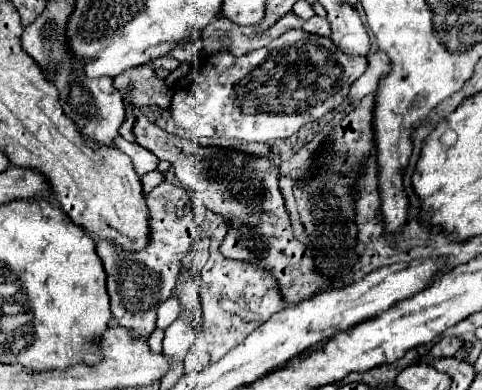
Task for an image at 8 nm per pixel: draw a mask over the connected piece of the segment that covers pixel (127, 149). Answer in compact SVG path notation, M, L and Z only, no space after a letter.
M118 136L118 140L116 140L114 144L116 144L118 150L122 150L126 156L130 156L136 174L146 174L146 172L150 172L150 170L156 170L158 158L156 158L152 152L146 152L146 148L138 146L138 144L134 144L134 142L128 142L128 140L124 140L122 136Z

